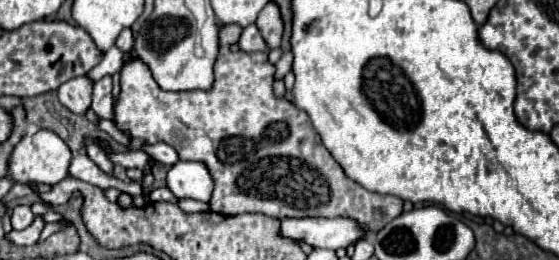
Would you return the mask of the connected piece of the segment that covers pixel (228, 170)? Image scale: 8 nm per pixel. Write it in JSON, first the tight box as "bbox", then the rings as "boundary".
{"bbox":[114,25,402,231],"boundary":[[[218,25],[218,61],[214,63],[214,85],[208,91],[196,89],[196,91],[164,91],[160,89],[160,85],[154,81],[150,67],[144,61],[138,61],[138,57],[130,59],[124,63],[122,73],[120,73],[120,95],[116,99],[116,107],[114,107],[114,125],[122,131],[130,135],[130,145],[128,149],[142,149],[144,145],[154,145],[158,141],[164,141],[168,145],[172,145],[178,153],[178,157],[182,161],[202,161],[206,163],[206,167],[210,169],[210,175],[214,179],[214,193],[210,199],[210,211],[222,213],[222,215],[240,215],[240,213],[262,213],[268,217],[348,217],[354,219],[362,229],[366,231],[378,231],[384,225],[388,225],[394,217],[398,217],[402,213],[402,199],[394,197],[394,195],[380,195],[380,193],[372,193],[368,189],[364,189],[362,185],[358,185],[356,181],[352,181],[350,177],[346,177],[346,173],[342,171],[342,167],[338,165],[338,161],[334,161],[334,157],[330,155],[330,151],[324,147],[324,143],[320,141],[320,135],[316,133],[316,129],[310,123],[308,113],[304,113],[302,109],[298,109],[294,103],[290,103],[284,97],[276,97],[272,91],[272,83],[274,83],[274,73],[276,67],[268,61],[268,51],[264,53],[232,53],[230,47],[234,43],[238,43],[238,37],[242,35],[242,27],[240,25]]]}

